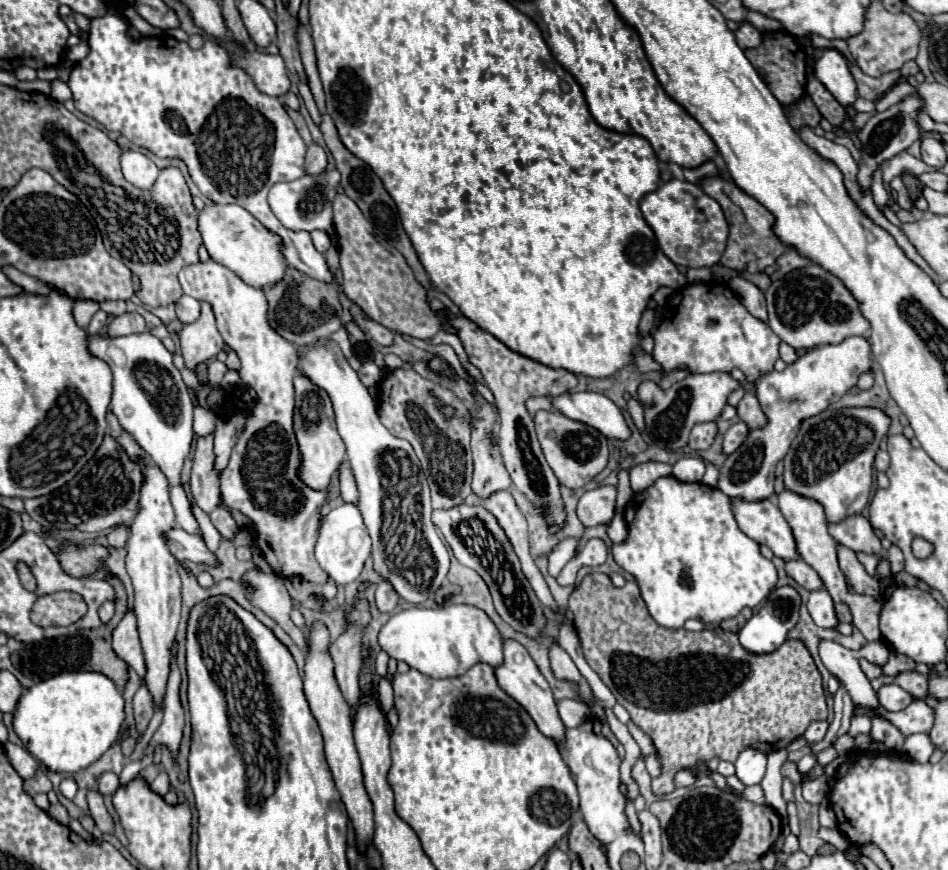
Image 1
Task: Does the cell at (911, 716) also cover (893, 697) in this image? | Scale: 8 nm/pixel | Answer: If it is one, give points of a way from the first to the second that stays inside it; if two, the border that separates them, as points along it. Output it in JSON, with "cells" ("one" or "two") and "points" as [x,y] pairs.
{"cells":"two","points":[[881,707],[889,712],[899,712],[899,710],[907,708],[912,701]]}

